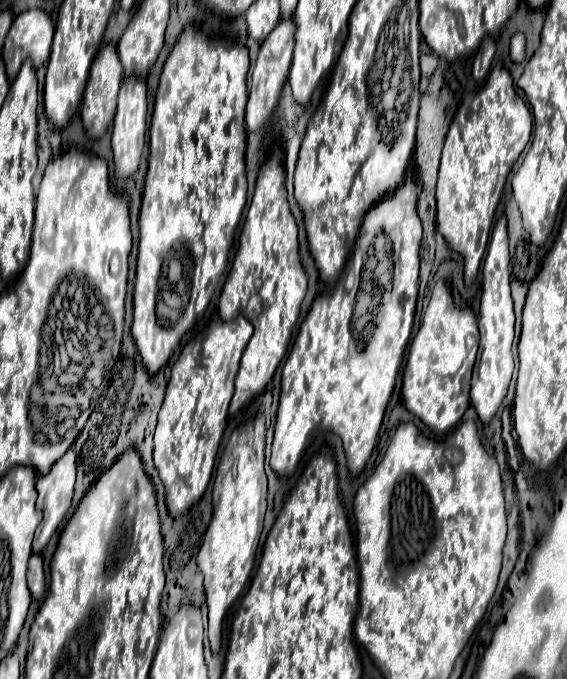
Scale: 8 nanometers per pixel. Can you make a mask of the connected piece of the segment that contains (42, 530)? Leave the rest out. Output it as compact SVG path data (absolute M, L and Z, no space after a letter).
M68 449L56 461L56 465L48 475L42 475L36 481L38 501L42 501L44 507L44 519L36 529L34 553L44 551L50 537L56 533L64 515L68 513L74 495L74 481L76 481L76 455L72 449Z

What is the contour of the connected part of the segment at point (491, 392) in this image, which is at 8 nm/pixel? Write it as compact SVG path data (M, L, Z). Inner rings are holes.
M498 219L492 229L492 239L488 245L488 253L482 267L482 299L480 299L480 347L482 357L478 363L478 379L472 379L470 401L478 411L482 423L490 423L496 415L498 407L502 405L508 385L514 371L514 357L512 357L512 341L514 341L514 303L510 295L510 255L508 255L508 237L506 237L506 219Z

